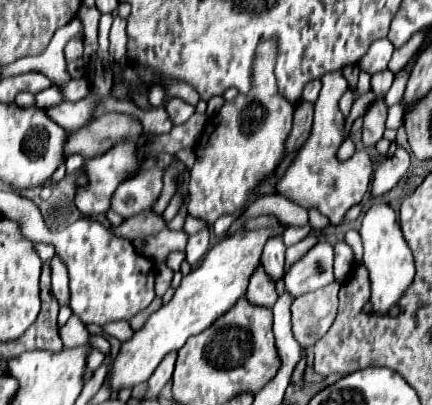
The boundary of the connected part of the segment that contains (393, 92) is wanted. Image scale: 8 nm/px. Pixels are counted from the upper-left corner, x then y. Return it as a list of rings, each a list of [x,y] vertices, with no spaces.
[[[401,70],[401,72],[395,76],[393,86],[389,88],[389,92],[387,92],[385,98],[383,98],[387,106],[401,104],[401,100],[403,100],[403,92],[405,92],[405,84],[407,84],[407,78],[409,78],[409,74],[407,74],[405,70]]]

